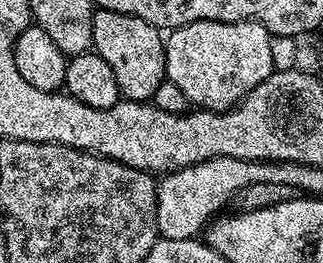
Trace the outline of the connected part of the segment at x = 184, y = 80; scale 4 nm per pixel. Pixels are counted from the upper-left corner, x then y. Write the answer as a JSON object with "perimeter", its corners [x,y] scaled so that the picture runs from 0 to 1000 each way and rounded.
{"perimeter":[[[594,84],[533,118],[511,144],[511,289],[539,312],[601,407],[628,418],[709,418],[848,270],[839,228],[839,133],[796,84]]]}

